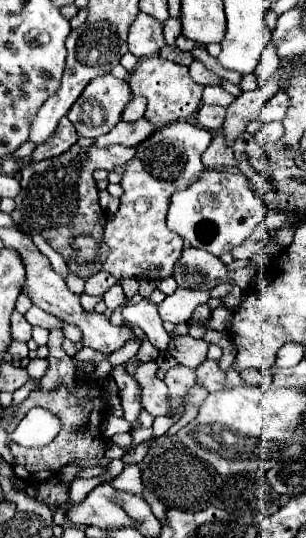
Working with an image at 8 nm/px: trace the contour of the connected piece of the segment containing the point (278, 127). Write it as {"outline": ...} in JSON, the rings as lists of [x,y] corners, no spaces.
{"outline":[[[269,122],[263,124],[261,130],[255,134],[259,144],[267,144],[267,142],[277,142],[283,136],[283,124],[281,122]]]}

